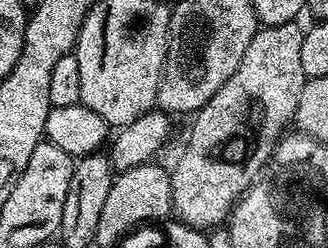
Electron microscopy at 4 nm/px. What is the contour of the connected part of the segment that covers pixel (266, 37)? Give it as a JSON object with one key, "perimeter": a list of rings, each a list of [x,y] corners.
{"perimeter":[[[273,22],[258,27],[251,38],[251,46],[247,46],[247,54],[243,54],[243,62],[239,62],[239,70],[235,70],[235,74],[231,74],[231,78],[223,82],[223,86],[192,117],[193,129],[189,132],[185,153],[171,168],[175,197],[173,212],[180,223],[202,230],[210,230],[216,224],[224,225],[245,191],[258,183],[260,176],[257,175],[264,170],[265,163],[274,159],[277,141],[294,123],[299,94],[303,94],[307,79],[299,54],[299,50],[303,50],[304,37],[305,32],[297,22]]]}

